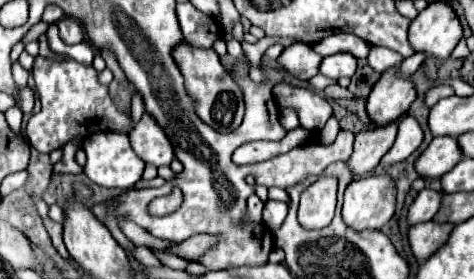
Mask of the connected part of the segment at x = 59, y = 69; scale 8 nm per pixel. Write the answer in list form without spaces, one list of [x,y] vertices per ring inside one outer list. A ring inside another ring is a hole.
[[[38,55],[34,59],[34,83],[36,93],[42,101],[40,113],[32,115],[26,125],[28,141],[40,153],[50,153],[60,149],[64,143],[76,137],[88,137],[94,129],[128,133],[132,119],[116,109],[108,95],[108,87],[98,83],[98,73],[92,65],[80,65],[78,61],[66,57],[64,61],[50,61]]]

